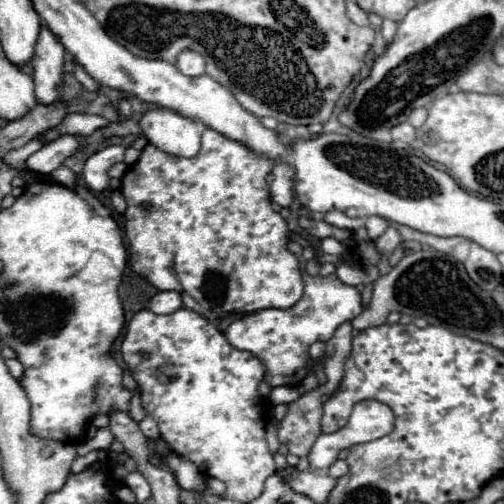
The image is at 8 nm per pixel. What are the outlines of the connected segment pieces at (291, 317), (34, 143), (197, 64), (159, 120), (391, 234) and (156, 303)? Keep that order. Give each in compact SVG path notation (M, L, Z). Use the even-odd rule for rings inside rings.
M334 273L328 277L306 275L304 295L294 307L248 313L234 321L224 335L232 347L250 351L260 357L260 361L266 365L264 379L268 385L296 385L308 373L306 361L310 359L310 345L314 341L328 341L342 323L352 321L362 311L364 307L360 305L360 293L356 287L344 285Z
M32 139L32 141L30 141L30 143L26 143L24 147L20 147L20 149L16 149L16 151L6 153L4 163L12 165L12 167L22 167L22 169L24 169L24 161L26 161L32 153L36 153L40 147L42 147L42 141Z
M182 51L176 61L176 67L188 77L198 77L198 75L204 75L206 61L196 51Z
M152 109L144 113L140 127L152 145L178 157L198 155L202 133L206 129L198 119L182 117L170 109Z
M388 227L388 231L382 233L382 235L376 239L376 247L378 247L378 251L382 253L384 259L386 259L394 249L398 249L402 243L404 243L404 239L402 239L402 235L398 235L398 231L396 231L394 227Z
M160 291L148 303L148 309L154 311L154 313L158 313L158 315L174 313L180 307L182 307L182 299L180 299L178 291Z

